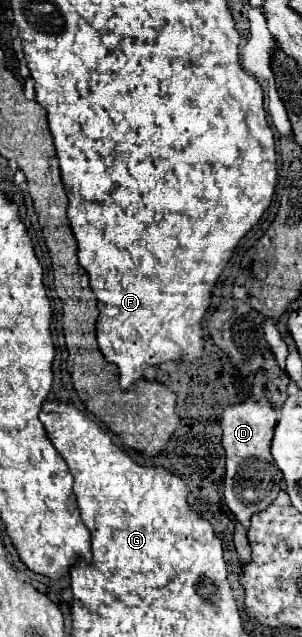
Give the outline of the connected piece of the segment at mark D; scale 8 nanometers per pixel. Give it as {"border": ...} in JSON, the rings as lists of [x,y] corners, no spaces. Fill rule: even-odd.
{"border":[[[245,400],[233,404],[223,410],[221,430],[223,430],[223,448],[227,452],[227,472],[225,472],[225,504],[233,512],[233,516],[249,528],[249,518],[261,510],[265,510],[275,498],[281,488],[285,488],[285,480],[273,458],[269,454],[269,444],[273,438],[273,428],[277,424],[277,410],[269,400]]]}

